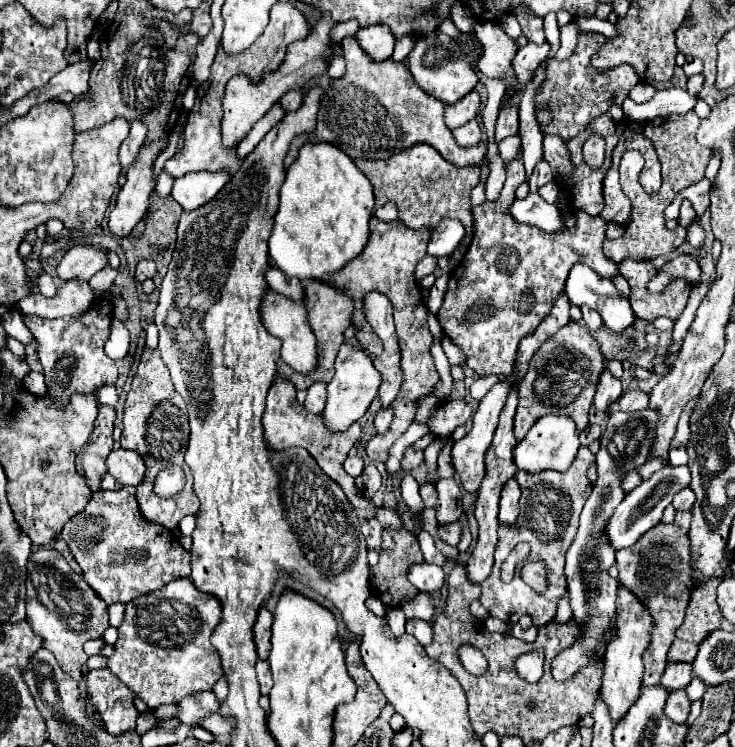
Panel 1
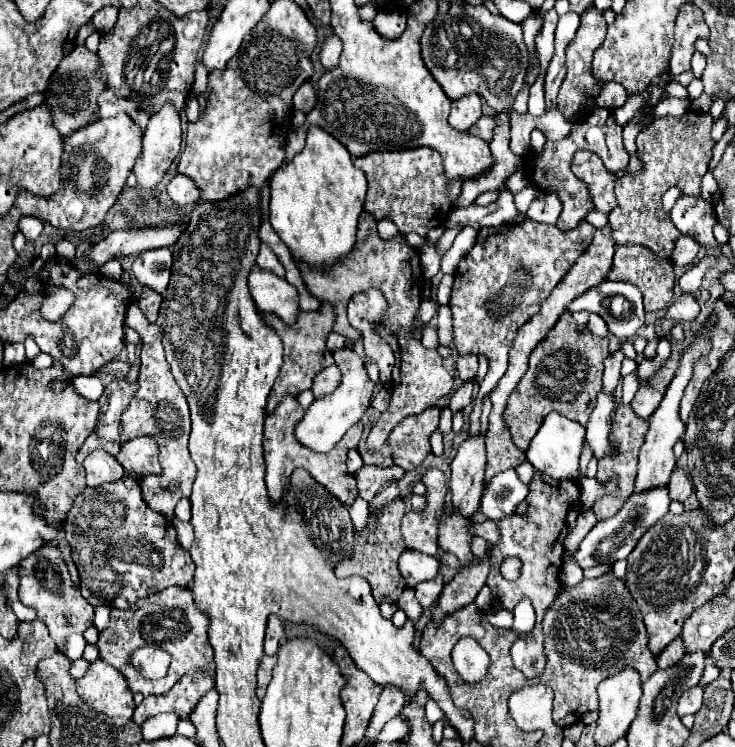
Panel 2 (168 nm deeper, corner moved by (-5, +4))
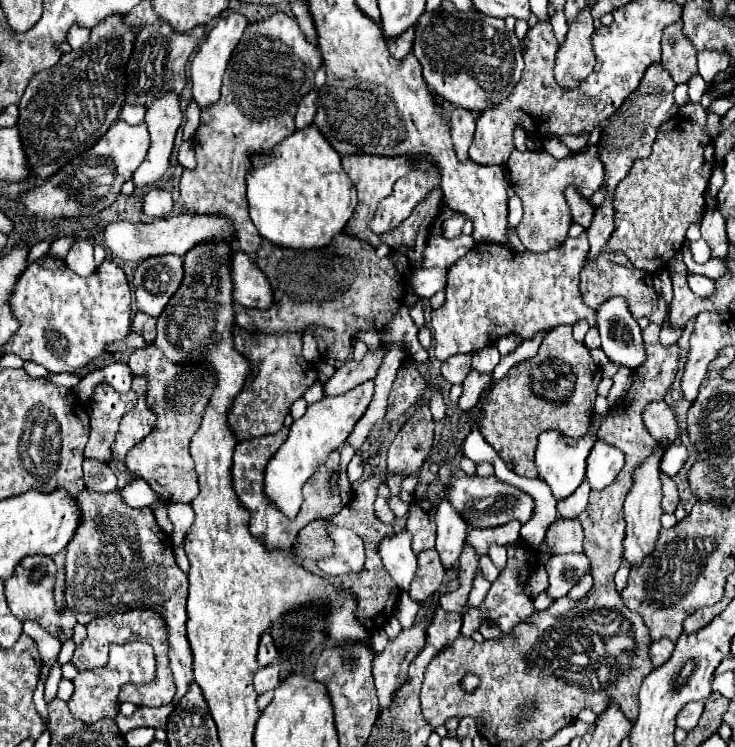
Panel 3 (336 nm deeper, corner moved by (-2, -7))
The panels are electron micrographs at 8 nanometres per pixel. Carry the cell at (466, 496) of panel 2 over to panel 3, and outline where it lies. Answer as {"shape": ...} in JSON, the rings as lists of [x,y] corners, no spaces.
{"shape":[[[443,499],[441,505],[437,507],[435,521],[437,521],[435,549],[439,553],[441,565],[445,569],[451,569],[463,551],[463,541],[467,537],[467,523],[461,519],[461,515],[457,515],[457,511],[451,507],[447,499]]]}

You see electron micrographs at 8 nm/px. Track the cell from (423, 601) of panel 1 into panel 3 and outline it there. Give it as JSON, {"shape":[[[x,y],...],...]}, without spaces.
{"shape":[[[435,549],[421,551],[421,555],[417,555],[417,563],[419,563],[417,579],[413,579],[409,595],[421,603],[421,601],[429,599],[435,591],[439,591],[439,587],[443,585],[445,569],[443,569]]]}

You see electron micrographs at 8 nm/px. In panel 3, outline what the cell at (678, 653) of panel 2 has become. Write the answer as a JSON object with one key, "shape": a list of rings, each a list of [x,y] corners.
{"shape":[[[659,639],[659,641],[653,641],[651,647],[649,647],[649,659],[655,667],[659,667],[661,663],[665,663],[671,653],[673,653],[673,641],[671,639]]]}

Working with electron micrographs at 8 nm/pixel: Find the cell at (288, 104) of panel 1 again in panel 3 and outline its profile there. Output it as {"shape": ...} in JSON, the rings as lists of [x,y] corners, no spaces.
{"shape":[[[311,91],[311,93],[307,93],[307,95],[301,99],[301,103],[299,103],[299,109],[297,109],[297,115],[295,115],[295,125],[297,125],[297,129],[309,127],[309,125],[313,123],[315,111],[317,111],[317,91]]]}

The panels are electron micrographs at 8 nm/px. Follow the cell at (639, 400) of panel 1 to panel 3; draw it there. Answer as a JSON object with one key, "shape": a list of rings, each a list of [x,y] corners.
{"shape":[[[665,401],[649,403],[649,407],[643,413],[643,421],[645,421],[647,431],[657,441],[671,441],[673,443],[679,437],[677,417]]]}

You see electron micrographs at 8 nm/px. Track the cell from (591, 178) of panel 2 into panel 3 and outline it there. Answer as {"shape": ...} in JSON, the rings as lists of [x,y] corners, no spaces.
{"shape":[[[567,187],[567,189],[565,189],[565,199],[567,199],[567,203],[569,203],[573,223],[579,223],[579,225],[583,225],[583,227],[587,229],[589,223],[591,223],[591,219],[593,219],[595,207],[589,205],[589,201],[583,199],[583,197],[577,193],[575,187]]]}

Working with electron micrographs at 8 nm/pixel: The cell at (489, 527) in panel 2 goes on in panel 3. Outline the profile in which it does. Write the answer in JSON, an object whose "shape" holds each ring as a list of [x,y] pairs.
{"shape":[[[493,545],[493,547],[489,549],[489,557],[491,557],[491,561],[495,563],[495,567],[497,567],[499,571],[505,569],[505,563],[507,563],[507,551],[505,551],[503,547]]]}

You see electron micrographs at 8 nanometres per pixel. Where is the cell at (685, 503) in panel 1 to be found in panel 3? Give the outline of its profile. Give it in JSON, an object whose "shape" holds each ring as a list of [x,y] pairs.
{"shape":[[[661,475],[661,491],[663,491],[663,499],[661,499],[663,513],[673,513],[679,503],[679,491],[675,481],[667,475]]]}

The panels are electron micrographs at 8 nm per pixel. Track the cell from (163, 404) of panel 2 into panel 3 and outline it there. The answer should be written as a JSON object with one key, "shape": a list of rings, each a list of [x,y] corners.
{"shape":[[[143,377],[133,379],[133,391],[137,393],[137,405],[121,419],[121,425],[117,431],[117,441],[115,441],[115,451],[119,457],[125,457],[127,451],[133,445],[137,445],[143,437],[147,437],[151,433],[151,429],[155,427],[155,415],[151,413],[151,409],[145,403],[145,383],[147,383],[147,379],[143,379]]]}

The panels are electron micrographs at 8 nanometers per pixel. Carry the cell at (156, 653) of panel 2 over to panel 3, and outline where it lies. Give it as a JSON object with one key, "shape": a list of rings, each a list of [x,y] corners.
{"shape":[[[123,643],[123,645],[113,645],[109,653],[109,663],[103,669],[95,671],[83,671],[73,679],[75,693],[69,699],[69,709],[75,715],[75,719],[83,723],[95,723],[103,717],[113,719],[117,715],[117,693],[119,687],[125,683],[145,683],[153,681],[155,678],[155,655],[153,647],[147,643]]]}

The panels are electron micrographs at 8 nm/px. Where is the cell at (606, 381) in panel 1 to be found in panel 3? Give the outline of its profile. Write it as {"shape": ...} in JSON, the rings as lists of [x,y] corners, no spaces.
{"shape":[[[597,441],[591,449],[591,455],[587,457],[587,481],[591,485],[591,491],[601,491],[611,485],[613,479],[619,475],[623,463],[625,457],[619,449]]]}

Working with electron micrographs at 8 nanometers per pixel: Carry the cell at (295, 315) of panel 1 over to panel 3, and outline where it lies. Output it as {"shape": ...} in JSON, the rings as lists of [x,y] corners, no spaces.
{"shape":[[[241,249],[233,255],[233,301],[255,309],[273,305],[273,293],[265,275]]]}

